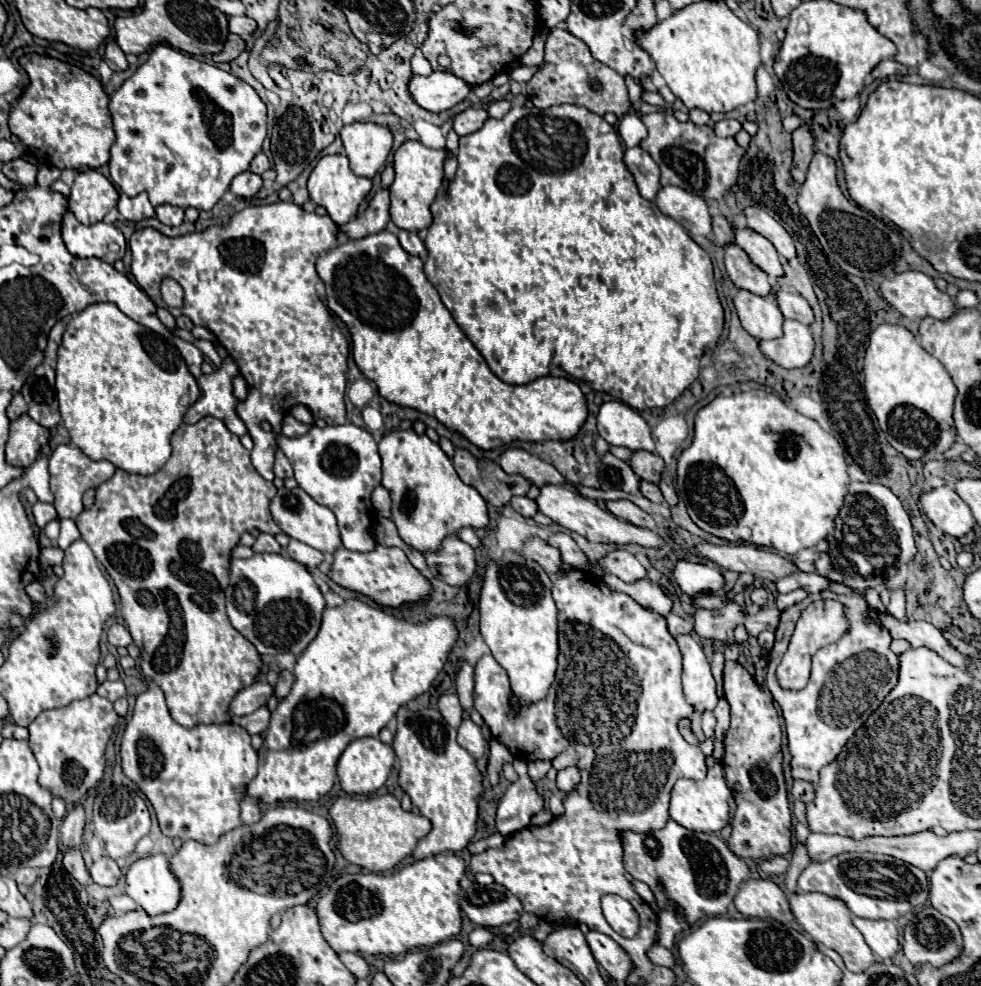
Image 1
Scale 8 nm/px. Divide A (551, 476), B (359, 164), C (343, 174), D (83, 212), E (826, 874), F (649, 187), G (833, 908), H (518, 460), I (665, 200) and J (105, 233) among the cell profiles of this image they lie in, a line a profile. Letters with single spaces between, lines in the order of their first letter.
A H
B
C
D
E
F
G
I
J

